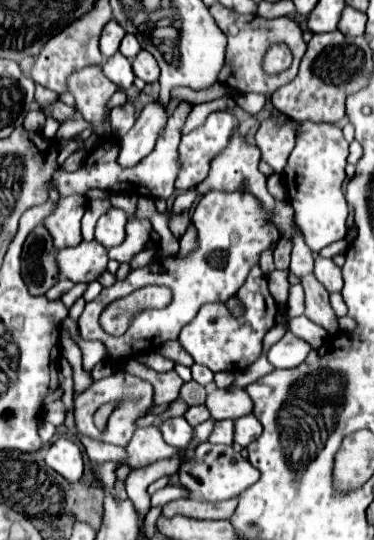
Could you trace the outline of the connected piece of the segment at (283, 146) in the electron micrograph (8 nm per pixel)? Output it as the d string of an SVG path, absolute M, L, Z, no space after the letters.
M272 117L260 123L256 133L256 145L262 151L262 161L266 161L276 173L282 173L290 151L294 149L296 133L292 129L292 121L288 125L276 125Z

